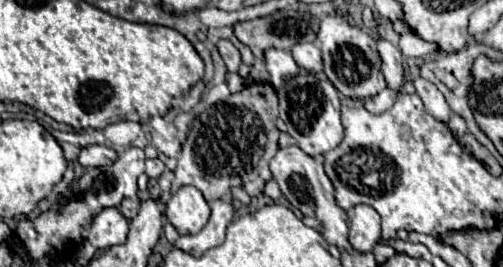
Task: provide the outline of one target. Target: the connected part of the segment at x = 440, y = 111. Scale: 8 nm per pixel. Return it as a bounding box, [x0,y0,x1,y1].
[411,77,453,123]

